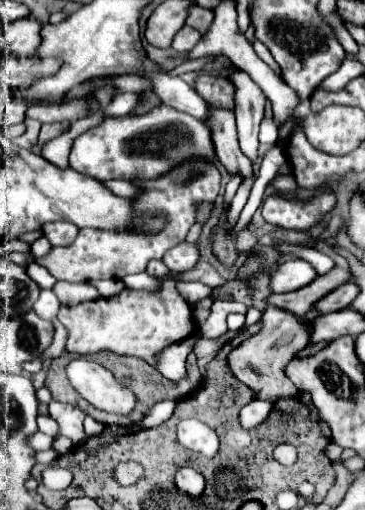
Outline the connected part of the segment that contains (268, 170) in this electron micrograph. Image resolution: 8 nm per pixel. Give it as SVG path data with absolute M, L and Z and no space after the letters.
M273 146L273 148L263 156L259 176L257 176L257 180L255 180L255 184L253 184L253 188L251 188L249 200L247 200L243 212L241 212L241 218L239 218L239 222L241 222L243 226L235 226L235 228L233 228L233 232L231 232L231 236L229 236L231 240L237 240L237 236L243 232L243 228L251 222L251 216L255 214L255 210L257 210L259 204L261 204L261 198L263 198L263 192L265 192L269 180L279 172L279 168L281 168L283 164L285 164L285 152L283 152L281 146Z

